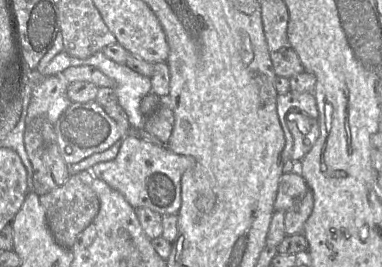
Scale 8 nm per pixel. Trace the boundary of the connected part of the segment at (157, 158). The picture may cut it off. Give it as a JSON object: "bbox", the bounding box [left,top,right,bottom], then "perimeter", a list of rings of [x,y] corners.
{"bbox":[90,135,195,215],"perimeter":[[[126,135],[117,156],[113,160],[93,165],[90,171],[96,178],[119,191],[134,209],[148,208],[160,215],[169,215],[178,213],[182,175],[195,163],[192,156],[176,154],[166,146],[157,146],[137,135]]]}

